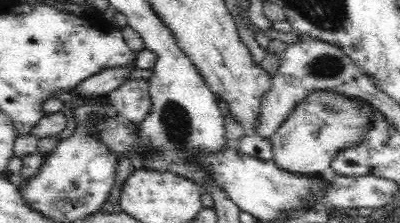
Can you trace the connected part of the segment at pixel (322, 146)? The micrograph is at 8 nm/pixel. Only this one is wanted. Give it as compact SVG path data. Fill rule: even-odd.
M331 90L313 91L299 102L272 134L272 161L290 174L315 175L329 171L329 162L339 150L361 142L371 125L369 102Z

